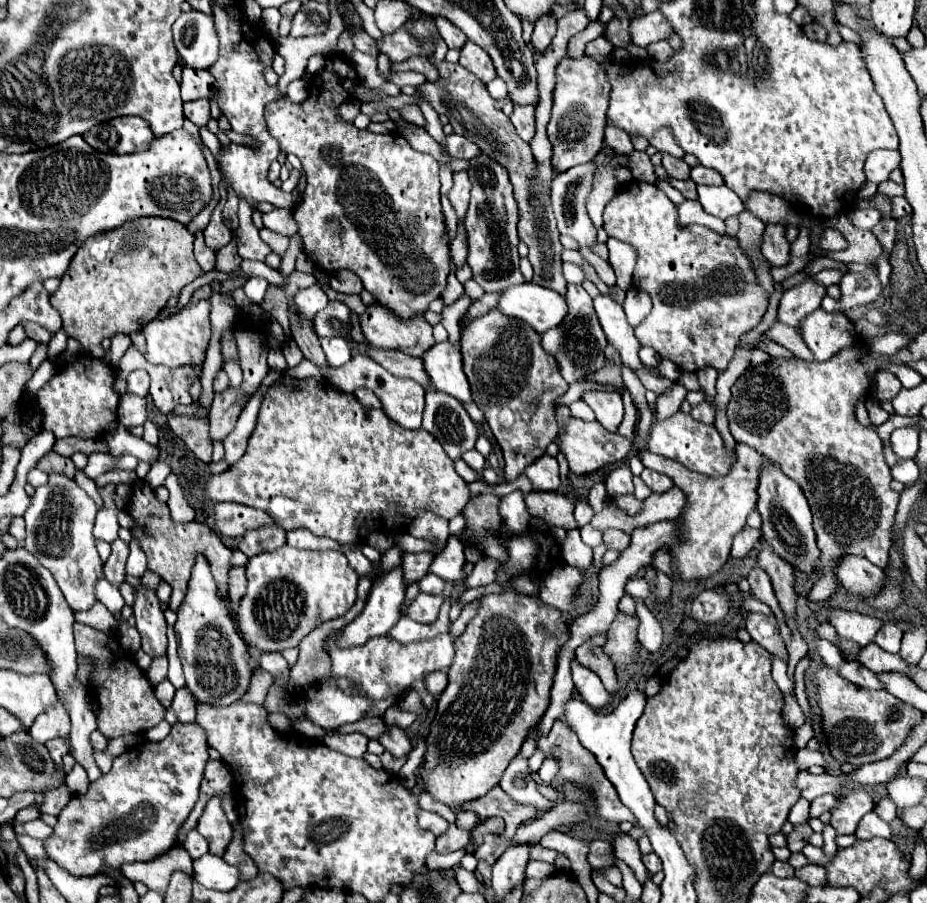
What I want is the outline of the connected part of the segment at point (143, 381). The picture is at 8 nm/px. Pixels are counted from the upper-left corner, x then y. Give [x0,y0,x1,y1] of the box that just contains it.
[127,369,149,395]

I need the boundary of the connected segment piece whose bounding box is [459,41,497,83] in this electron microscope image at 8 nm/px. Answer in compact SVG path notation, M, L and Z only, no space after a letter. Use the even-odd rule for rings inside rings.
M467 41L467 43L463 45L459 63L461 63L465 69L469 69L469 71L471 71L477 79L481 79L483 83L489 83L491 79L497 77L497 71L493 69L491 57L489 57L479 45L475 45L475 43L471 43L471 41Z

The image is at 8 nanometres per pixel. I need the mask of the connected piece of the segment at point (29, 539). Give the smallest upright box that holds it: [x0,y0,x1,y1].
[25,471,103,611]

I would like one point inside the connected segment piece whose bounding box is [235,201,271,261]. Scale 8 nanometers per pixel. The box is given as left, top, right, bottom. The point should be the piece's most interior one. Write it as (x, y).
(250, 245)

